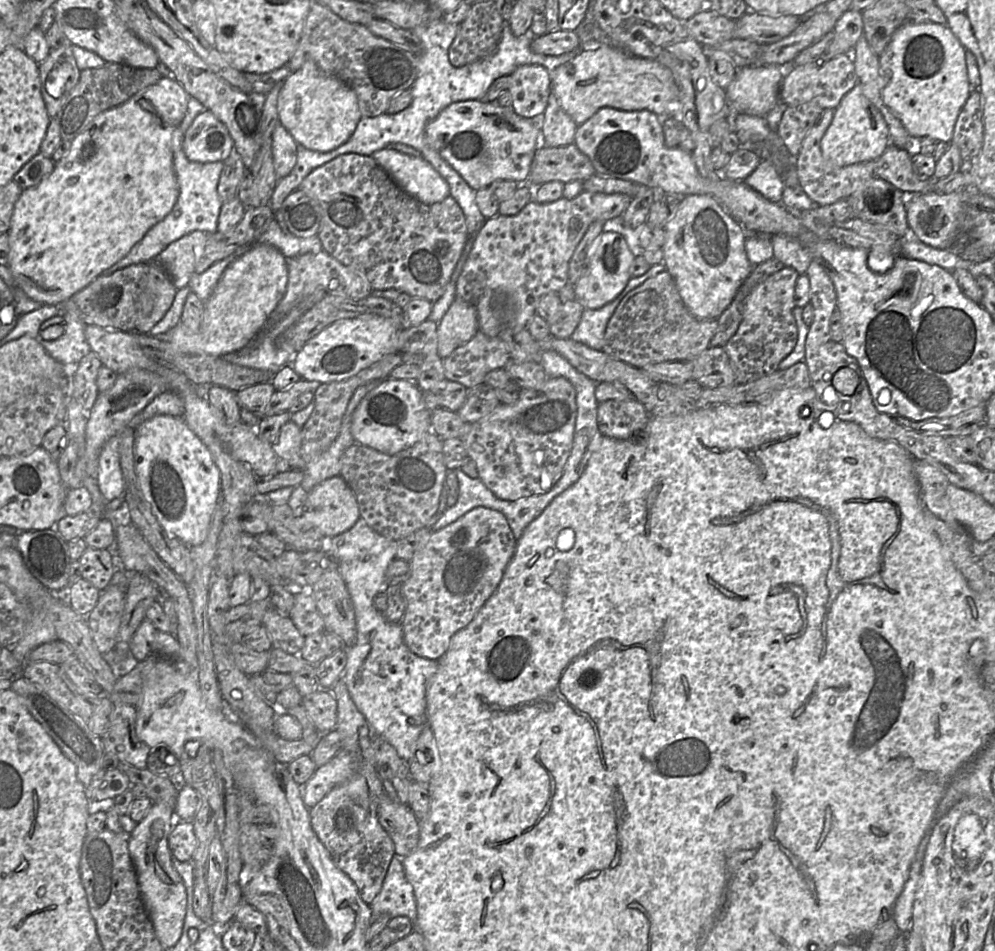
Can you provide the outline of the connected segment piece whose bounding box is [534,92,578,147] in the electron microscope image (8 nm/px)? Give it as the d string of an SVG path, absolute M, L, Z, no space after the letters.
M551 92L543 115L534 118L542 130L542 142L547 147L567 146L574 142L577 123L561 108Z

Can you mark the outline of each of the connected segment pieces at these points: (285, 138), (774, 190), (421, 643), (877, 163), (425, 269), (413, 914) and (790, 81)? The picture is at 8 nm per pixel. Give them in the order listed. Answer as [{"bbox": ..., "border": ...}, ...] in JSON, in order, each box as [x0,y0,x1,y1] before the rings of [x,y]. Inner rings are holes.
[{"bbox":[272,123,297,180],"border":[[[278,123],[272,133],[272,155],[278,180],[287,176],[295,166],[297,143],[290,133]]]},{"bbox":[744,158,785,203],"border":[[[762,158],[744,183],[774,203],[781,203],[785,185],[769,159]]]},{"bbox":[401,506,517,660],"border":[[[478,506],[460,518],[433,531],[428,542],[409,561],[408,578],[401,584],[406,610],[401,621],[406,646],[416,655],[438,660],[447,651],[452,636],[466,627],[497,589],[516,551],[517,542],[506,516],[495,509]]]},{"bbox":[874,144,935,195],"border":[[[889,144],[874,162],[874,175],[881,178],[906,195],[930,192],[935,183],[933,178],[922,178],[913,170],[913,150],[901,149]]]},{"bbox":[298,153,468,303],"border":[[[354,153],[340,155],[314,169],[304,178],[298,189],[315,200],[321,208],[321,221],[317,231],[317,236],[320,239],[322,250],[342,264],[359,272],[370,284],[372,290],[395,289],[401,293],[408,294],[412,298],[423,298],[431,301],[432,303],[437,301],[444,294],[468,239],[463,211],[457,201],[451,196],[448,196],[441,202],[424,204],[402,190],[371,156]]]},{"bbox":[369,856,417,926],"border":[[[395,856],[389,865],[382,888],[369,905],[372,921],[386,915],[391,919],[404,916],[414,926],[417,920],[416,899],[411,884],[408,882],[402,859]]]},{"bbox":[776,54,858,158],"border":[[[842,54],[822,65],[809,63],[795,67],[782,79],[779,100],[787,106],[777,127],[776,134],[780,137],[786,150],[796,158],[802,141],[814,125],[817,117],[828,108],[836,109],[842,98],[858,83],[855,65],[850,54]]]}]

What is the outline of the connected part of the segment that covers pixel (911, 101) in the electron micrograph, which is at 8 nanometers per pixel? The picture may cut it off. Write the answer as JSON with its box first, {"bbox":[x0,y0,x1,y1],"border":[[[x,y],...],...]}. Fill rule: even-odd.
{"bbox":[879,21,971,144],"border":[[[907,21],[892,35],[879,58],[882,100],[914,140],[932,138],[950,144],[957,117],[971,92],[965,55],[966,49],[947,25]]]}

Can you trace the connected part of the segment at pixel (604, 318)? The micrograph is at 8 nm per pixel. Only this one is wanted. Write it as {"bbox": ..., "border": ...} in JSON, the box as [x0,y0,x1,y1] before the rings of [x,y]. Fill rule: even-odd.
{"bbox":[571,272,649,351],"border":[[[649,272],[632,277],[623,291],[611,302],[599,309],[585,308],[580,323],[571,335],[571,339],[592,349],[601,351],[605,344],[605,330],[621,300],[634,288],[649,279]]]}

